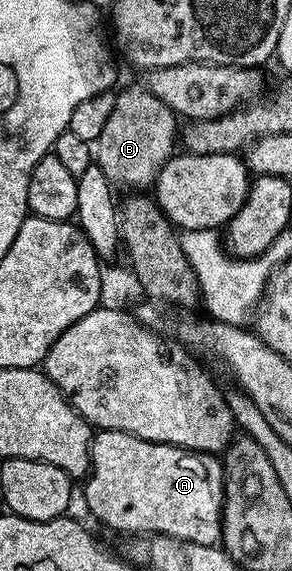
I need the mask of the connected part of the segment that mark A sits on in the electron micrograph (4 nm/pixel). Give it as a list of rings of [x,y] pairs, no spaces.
[[[99,430],[90,440],[90,473],[84,480],[84,486],[87,509],[104,526],[111,527],[114,531],[123,531],[126,537],[167,535],[209,547],[221,540],[224,467],[215,456],[144,441],[132,433]]]

